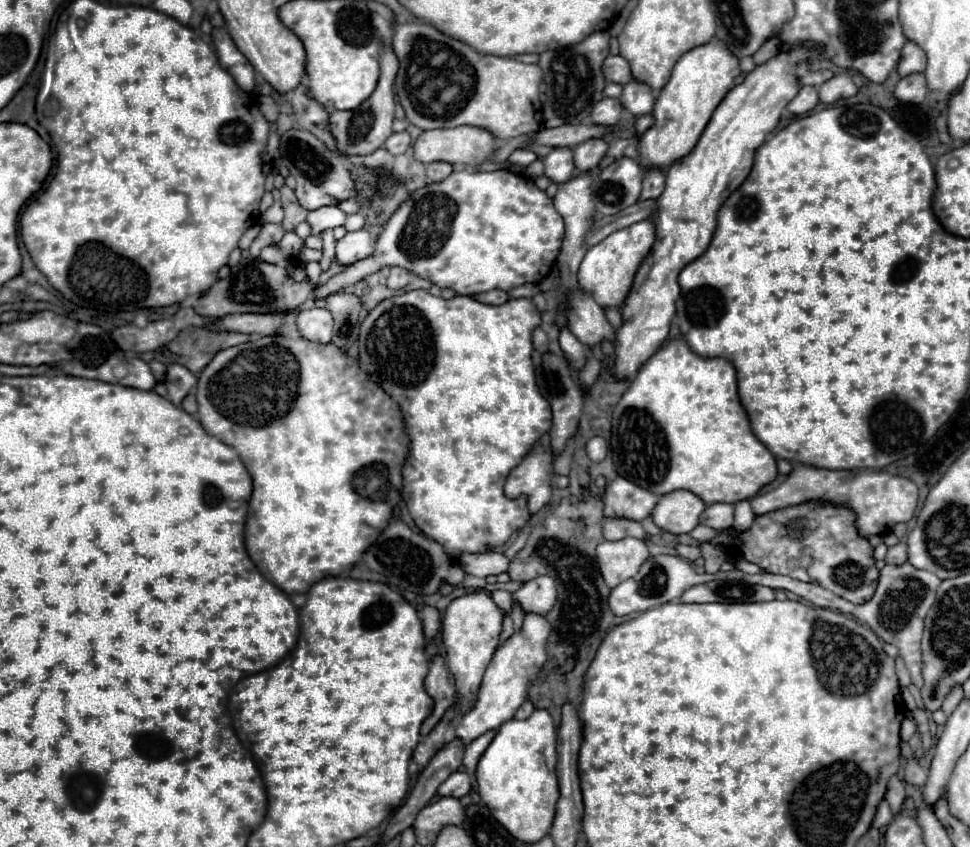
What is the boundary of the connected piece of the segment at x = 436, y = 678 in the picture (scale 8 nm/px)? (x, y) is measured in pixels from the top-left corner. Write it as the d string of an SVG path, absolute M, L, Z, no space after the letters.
M435 655L429 659L429 673L425 677L425 689L433 697L435 707L433 707L433 713L421 725L421 737L425 737L439 723L443 713L455 701L455 689L449 681L449 669L441 655Z

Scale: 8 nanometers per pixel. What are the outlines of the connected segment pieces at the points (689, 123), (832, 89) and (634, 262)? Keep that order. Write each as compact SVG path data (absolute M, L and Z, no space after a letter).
M711 39L709 43L703 43L691 51L687 51L673 67L671 79L669 83L659 91L657 101L655 101L655 109L653 109L653 117L655 117L655 125L651 129L647 129L643 133L643 137L639 139L639 163L641 167L669 167L669 163L685 157L697 143L697 139L701 137L701 131L705 129L705 125L709 123L713 111L717 109L717 105L723 101L723 97L729 93L729 89L733 87L735 77L739 77L741 69L739 69L739 59L729 51L727 43L721 39Z
M837 73L819 87L819 99L823 103L835 103L845 97L853 97L859 89L851 81L849 73Z
M651 219L613 231L603 241L587 249L577 271L579 287L583 291L593 291L593 299L597 299L601 307L621 307L633 283L633 275L637 273L637 267L641 265L641 259L645 259L645 255L651 251L653 241L655 241L655 225Z

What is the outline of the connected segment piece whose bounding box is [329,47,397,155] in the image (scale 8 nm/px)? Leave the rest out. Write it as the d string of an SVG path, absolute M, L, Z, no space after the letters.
M385 47L381 53L381 75L377 89L371 93L371 97L353 111L331 111L329 113L329 131L335 137L337 153L341 155L369 155L383 147L385 139L393 133L391 123L395 115L395 93L393 83L397 75L397 57L393 55L391 47Z

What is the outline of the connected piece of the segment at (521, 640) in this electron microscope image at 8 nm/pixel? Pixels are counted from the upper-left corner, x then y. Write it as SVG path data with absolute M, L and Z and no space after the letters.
M525 613L521 629L517 633L513 633L507 641L499 643L499 647L493 655L493 661L485 671L475 707L471 711L467 711L457 721L457 727L455 727L457 737L461 737L465 743L471 743L473 739L483 735L485 731L501 727L501 723L505 719L511 719L515 715L515 711L527 699L527 691L529 691L531 683L537 679L541 667L547 661L545 643L547 643L549 633L551 633L551 625L545 615Z

